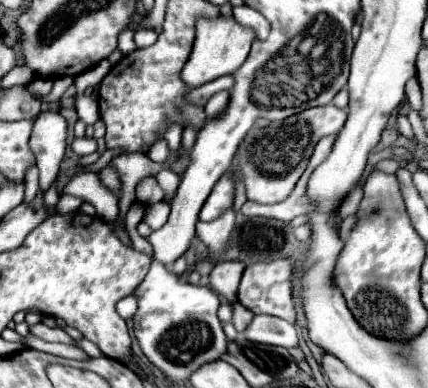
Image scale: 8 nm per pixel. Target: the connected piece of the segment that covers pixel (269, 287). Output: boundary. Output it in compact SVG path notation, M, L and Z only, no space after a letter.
M288 257L248 265L242 275L240 287L238 287L238 301L244 307L248 307L252 313L266 313L266 315L286 319L288 323L294 323L296 309L294 309L294 301L292 301L292 273L294 273L294 263Z

